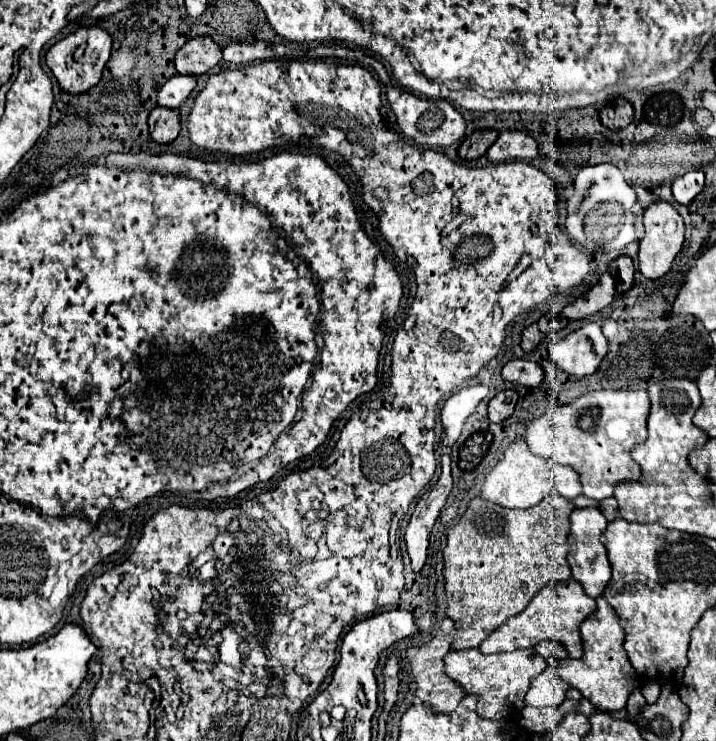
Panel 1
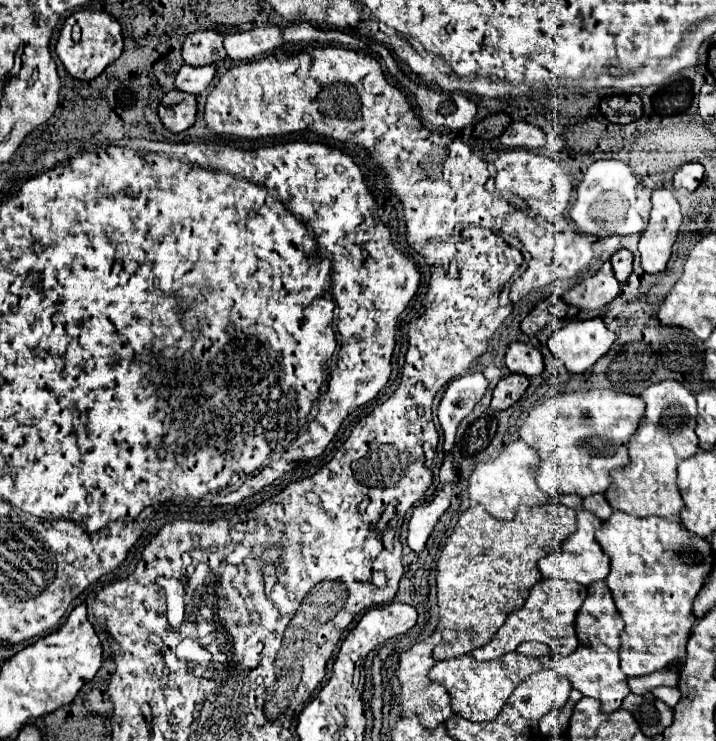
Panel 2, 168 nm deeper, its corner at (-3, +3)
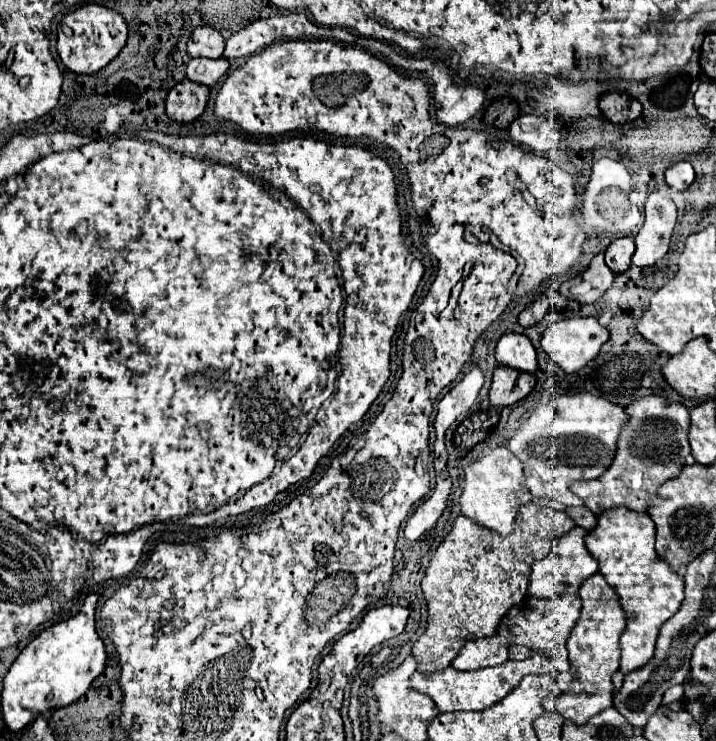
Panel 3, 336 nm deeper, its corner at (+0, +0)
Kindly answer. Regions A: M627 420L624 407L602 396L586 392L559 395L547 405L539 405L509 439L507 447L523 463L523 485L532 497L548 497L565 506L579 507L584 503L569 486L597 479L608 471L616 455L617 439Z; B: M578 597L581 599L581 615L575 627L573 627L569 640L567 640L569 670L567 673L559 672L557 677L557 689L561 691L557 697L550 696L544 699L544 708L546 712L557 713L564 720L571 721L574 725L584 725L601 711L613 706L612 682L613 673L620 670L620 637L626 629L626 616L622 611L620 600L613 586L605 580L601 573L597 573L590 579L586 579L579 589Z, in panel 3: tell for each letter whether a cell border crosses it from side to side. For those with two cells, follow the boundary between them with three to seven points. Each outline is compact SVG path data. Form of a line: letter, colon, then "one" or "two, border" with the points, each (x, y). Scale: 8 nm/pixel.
A: one
B: one

